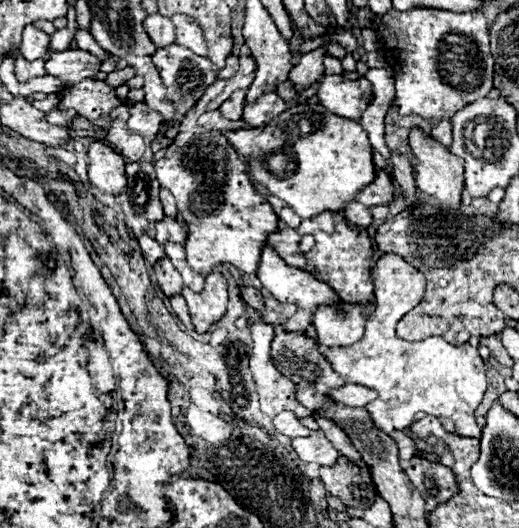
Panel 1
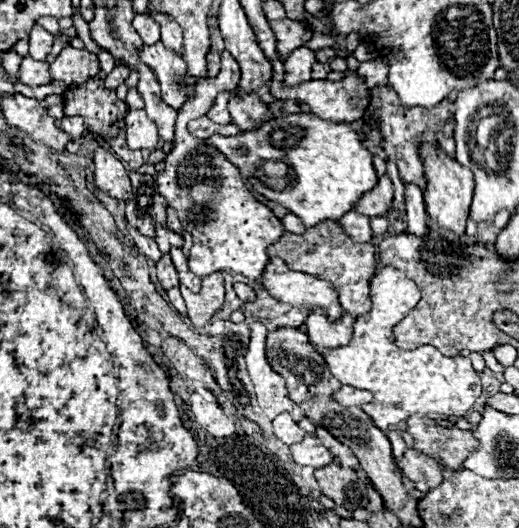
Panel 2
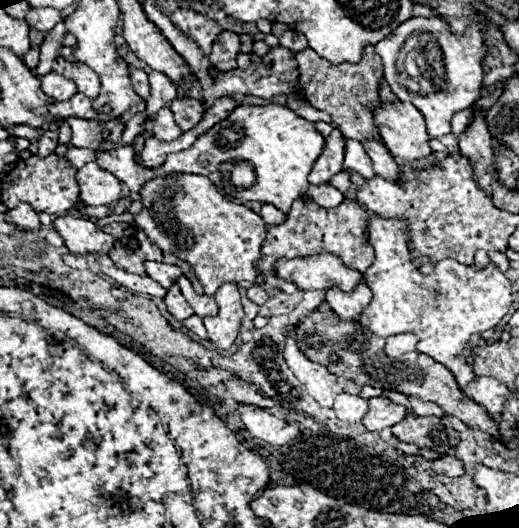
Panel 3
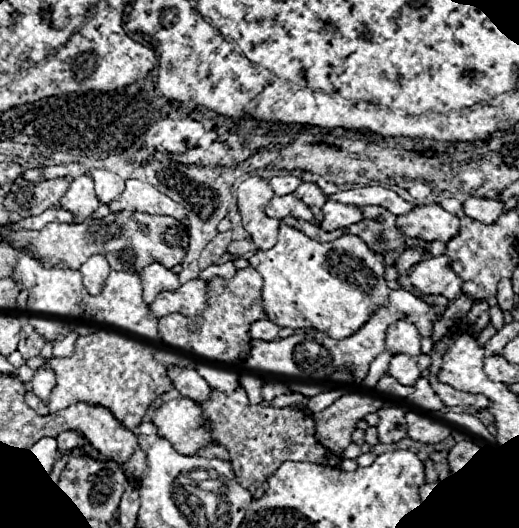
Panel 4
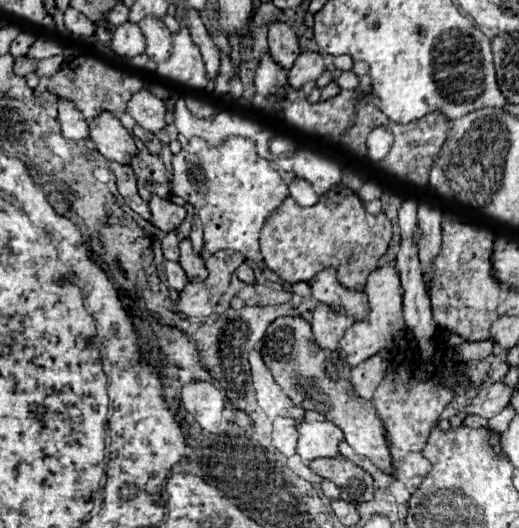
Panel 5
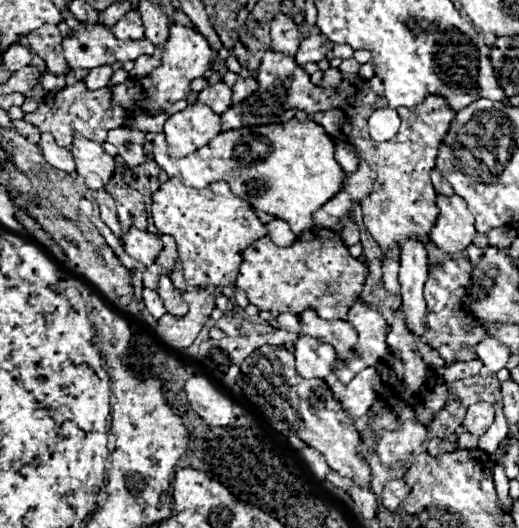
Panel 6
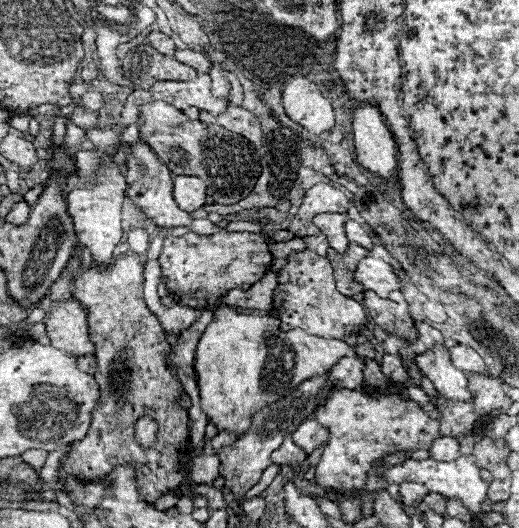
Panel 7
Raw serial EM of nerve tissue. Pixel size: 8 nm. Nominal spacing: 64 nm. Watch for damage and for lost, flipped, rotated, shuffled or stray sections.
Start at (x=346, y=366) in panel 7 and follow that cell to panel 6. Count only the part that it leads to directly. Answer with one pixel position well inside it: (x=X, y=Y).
(x=187, y=131)

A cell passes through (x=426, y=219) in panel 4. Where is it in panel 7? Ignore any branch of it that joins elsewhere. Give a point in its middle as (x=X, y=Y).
(x=449, y=381)

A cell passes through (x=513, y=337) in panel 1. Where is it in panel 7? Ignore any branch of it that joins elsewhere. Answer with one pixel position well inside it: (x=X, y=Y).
(x=19, y=210)

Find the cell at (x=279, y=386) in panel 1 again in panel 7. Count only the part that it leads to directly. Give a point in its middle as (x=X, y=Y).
(x=234, y=118)

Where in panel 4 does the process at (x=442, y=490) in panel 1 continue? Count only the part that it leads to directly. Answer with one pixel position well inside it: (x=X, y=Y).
(x=0, y=260)

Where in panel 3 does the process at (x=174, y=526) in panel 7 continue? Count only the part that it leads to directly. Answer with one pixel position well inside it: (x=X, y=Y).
(x=343, y=1)

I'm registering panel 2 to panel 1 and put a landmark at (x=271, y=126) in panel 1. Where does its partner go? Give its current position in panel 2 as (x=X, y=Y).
(x=264, y=135)

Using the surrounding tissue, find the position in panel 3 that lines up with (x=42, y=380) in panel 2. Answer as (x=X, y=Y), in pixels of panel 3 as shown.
(x=100, y=455)

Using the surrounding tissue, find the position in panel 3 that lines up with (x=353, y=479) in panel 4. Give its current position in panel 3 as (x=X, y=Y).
(x=280, y=14)

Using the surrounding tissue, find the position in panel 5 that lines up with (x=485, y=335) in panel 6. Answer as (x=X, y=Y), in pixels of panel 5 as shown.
(x=497, y=310)

